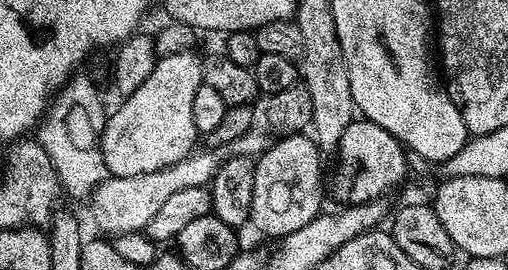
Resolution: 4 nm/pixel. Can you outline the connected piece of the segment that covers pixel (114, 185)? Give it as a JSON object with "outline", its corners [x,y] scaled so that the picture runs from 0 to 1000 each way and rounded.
{"outline":[[[496,474],[490,489],[482,489],[482,504],[467,504],[467,519],[459,519],[449,541],[386,552],[372,578],[364,578],[364,593],[348,593],[348,607],[333,622],[317,622],[309,637],[278,637],[278,652],[205,659],[179,715],[175,737],[179,807],[187,819],[189,844],[195,848],[189,856],[211,874],[272,852],[287,856],[293,815],[301,815],[301,796],[325,756],[325,741],[333,741],[333,726],[343,726],[362,696],[407,689],[443,589],[502,585],[522,567],[530,537],[530,511],[516,478],[512,481]]]}

